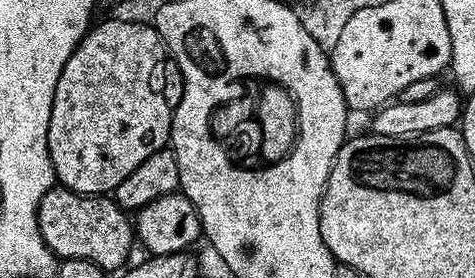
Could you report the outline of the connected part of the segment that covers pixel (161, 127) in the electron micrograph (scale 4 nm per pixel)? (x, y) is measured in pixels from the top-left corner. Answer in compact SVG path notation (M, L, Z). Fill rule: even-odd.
M123 18L98 22L88 29L73 56L69 56L61 80L57 80L53 112L49 116L49 156L56 179L68 190L107 196L141 160L149 160L153 152L168 145L173 106L163 95L163 77L167 74L163 61L168 61L169 55L154 25L126 22Z

